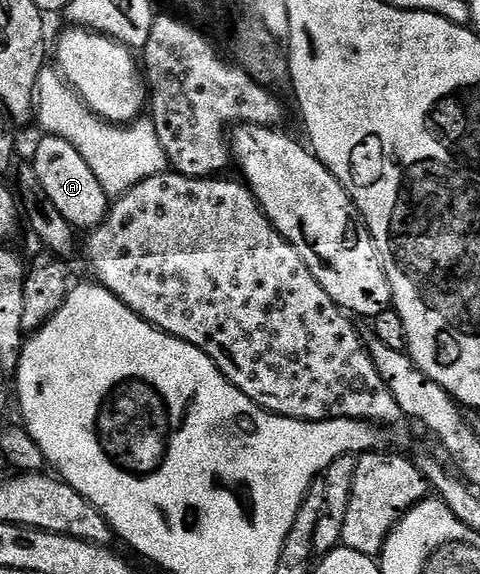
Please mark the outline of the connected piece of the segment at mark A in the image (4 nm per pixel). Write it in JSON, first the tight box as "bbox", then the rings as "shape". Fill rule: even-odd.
{"bbox":[32,134,111,229],"shape":[[[43,134],[41,138],[34,147],[32,166],[40,185],[44,185],[48,201],[52,201],[56,209],[60,209],[64,221],[68,221],[75,229],[99,227],[110,212],[111,196],[106,195],[104,189],[100,189],[100,181],[96,181],[92,169],[88,169],[84,157],[80,157],[80,153],[76,153],[76,149],[68,145],[68,141],[47,134]]]}

